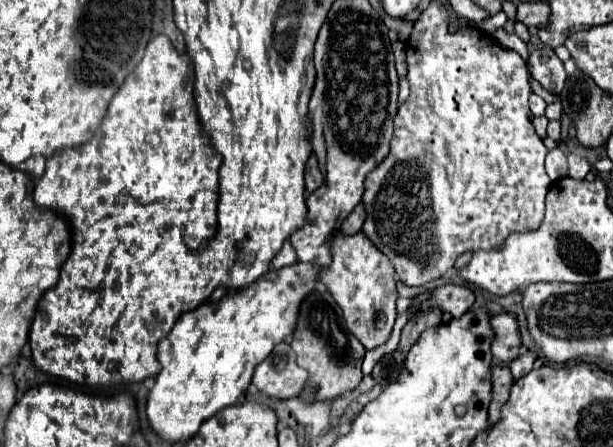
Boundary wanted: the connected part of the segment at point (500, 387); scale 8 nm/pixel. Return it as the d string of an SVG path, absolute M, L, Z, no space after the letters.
M493 364L493 392L491 392L491 404L489 404L489 424L495 424L499 420L499 410L509 398L509 388L513 384L513 376L505 364Z

